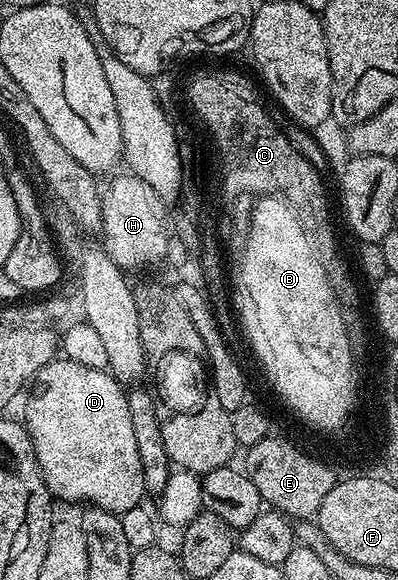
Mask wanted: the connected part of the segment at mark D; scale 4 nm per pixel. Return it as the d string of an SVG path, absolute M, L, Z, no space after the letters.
M56 357L37 374L39 392L27 403L25 426L45 485L56 500L68 499L78 505L94 505L120 516L125 509L144 502L147 486L141 467L137 437L133 437L133 417L129 417L127 391L118 379L107 371L85 369L72 359Z

